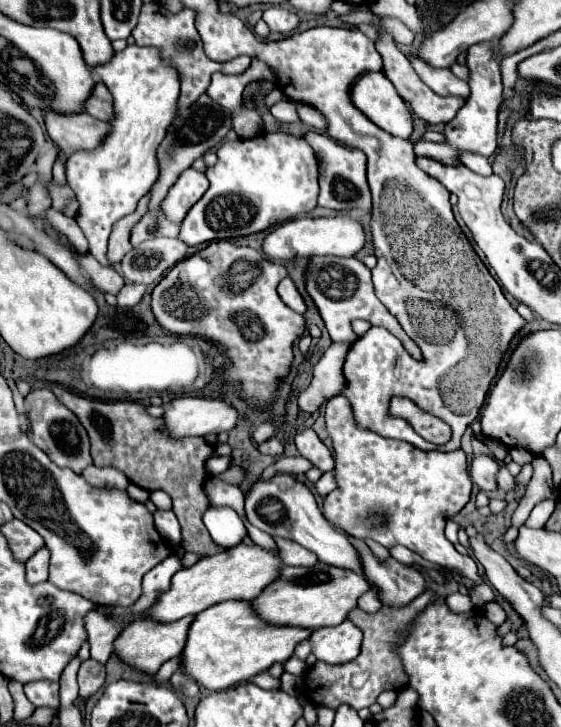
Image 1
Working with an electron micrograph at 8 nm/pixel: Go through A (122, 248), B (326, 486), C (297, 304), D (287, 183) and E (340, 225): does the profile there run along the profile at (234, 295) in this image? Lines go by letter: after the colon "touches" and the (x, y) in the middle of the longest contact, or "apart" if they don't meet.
A: apart
B: apart
C: touches (281, 298)
D: touches (220, 238)
E: touches (268, 257)

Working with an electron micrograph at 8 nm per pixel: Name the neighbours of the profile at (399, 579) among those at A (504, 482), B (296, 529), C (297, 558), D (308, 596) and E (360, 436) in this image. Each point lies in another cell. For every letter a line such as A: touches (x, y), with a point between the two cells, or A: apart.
A: apart
B: touches (356, 551)
C: apart
D: touches (366, 579)
E: touches (355, 537)

